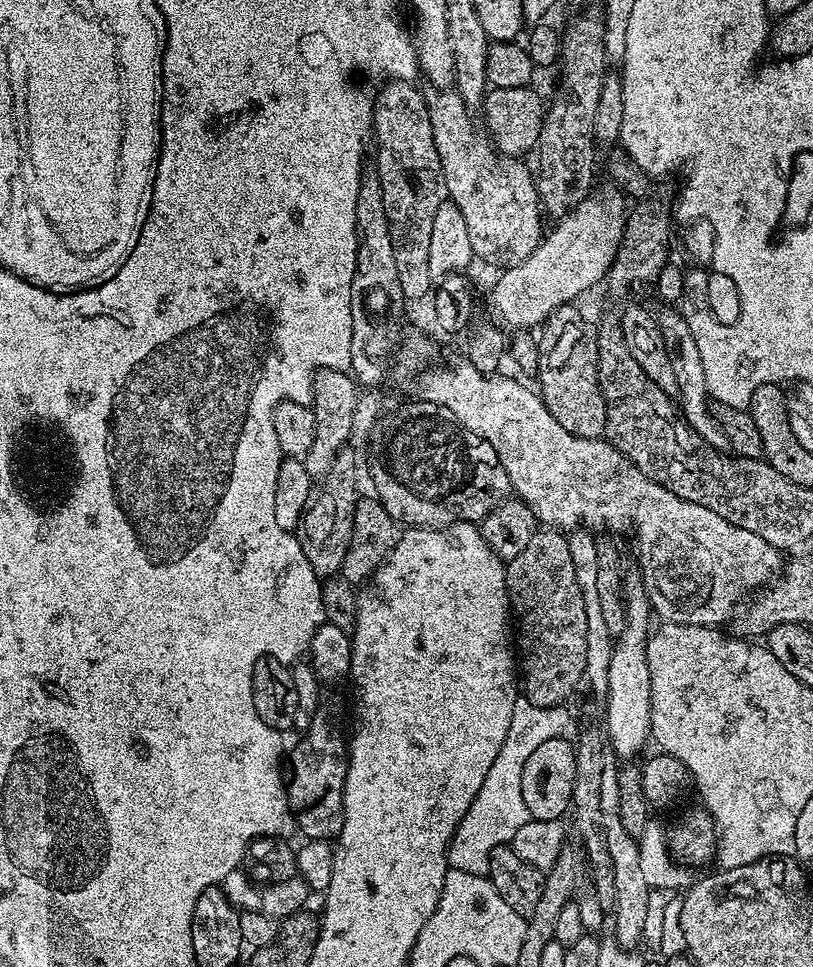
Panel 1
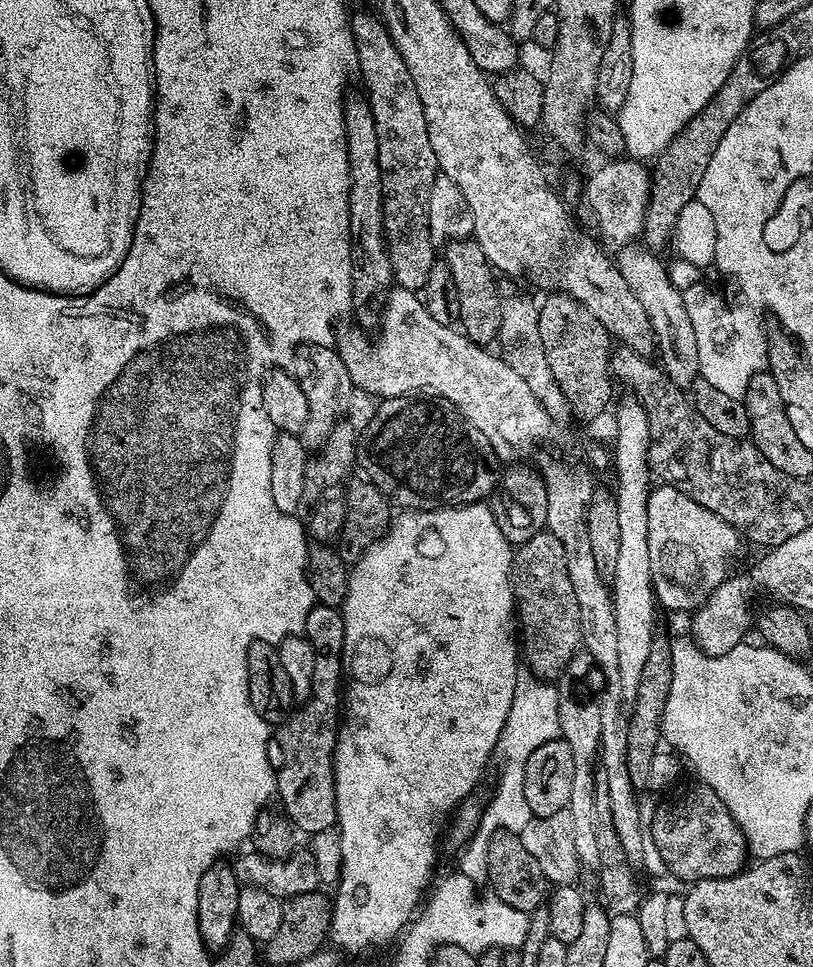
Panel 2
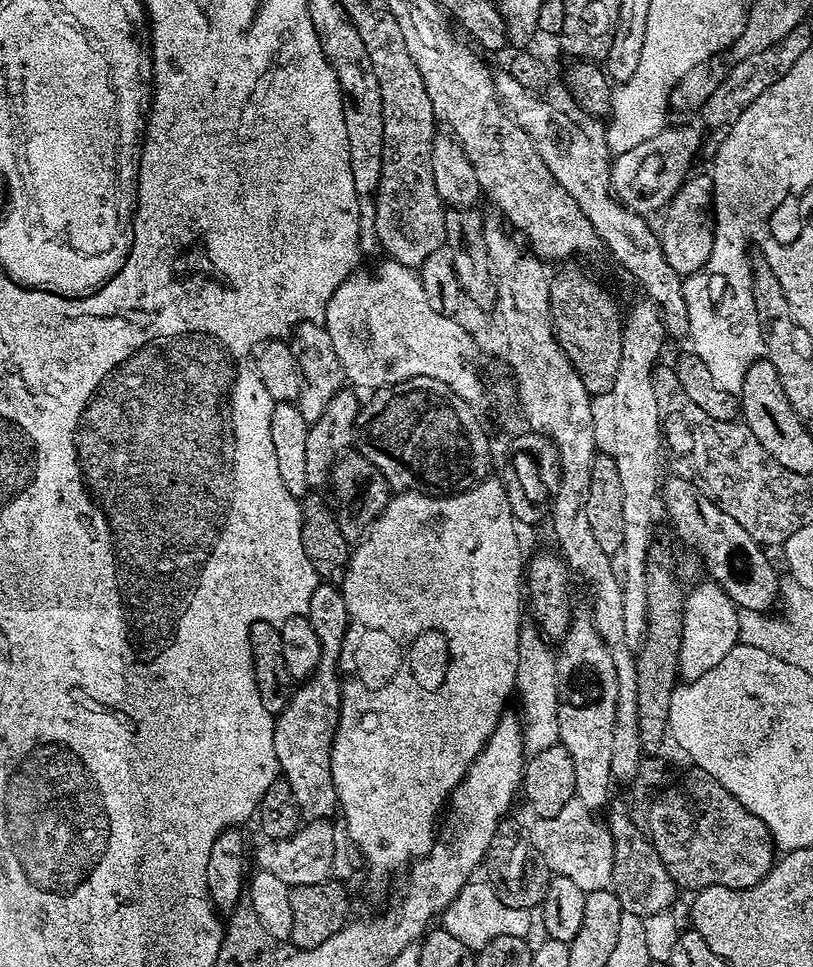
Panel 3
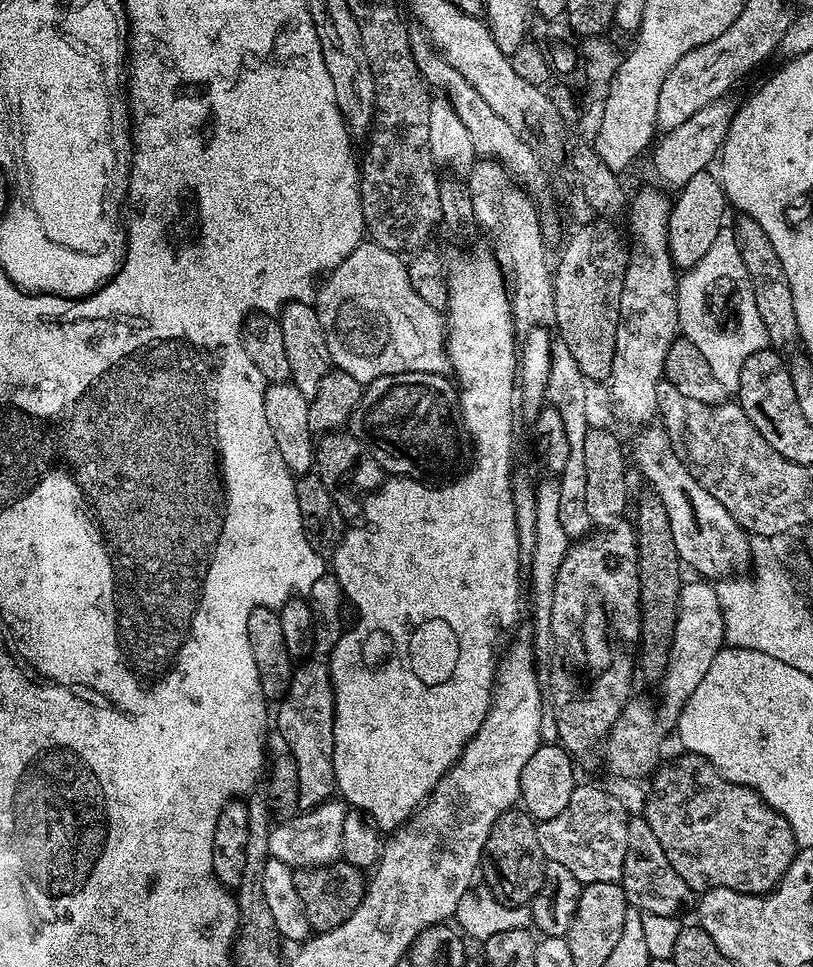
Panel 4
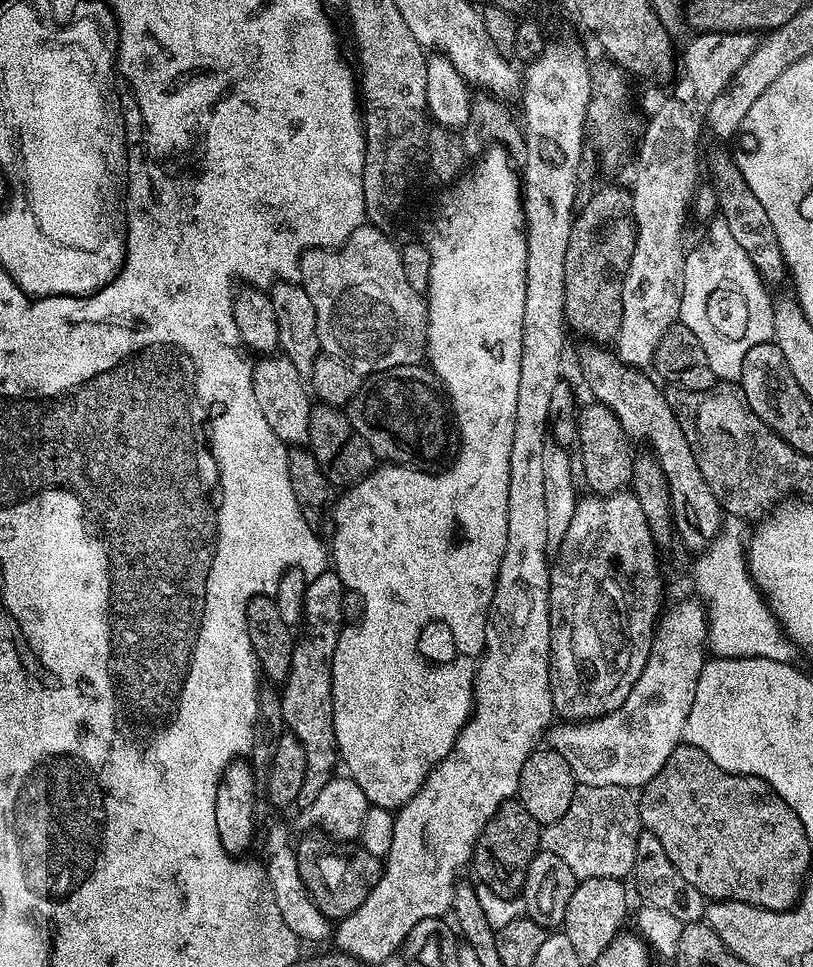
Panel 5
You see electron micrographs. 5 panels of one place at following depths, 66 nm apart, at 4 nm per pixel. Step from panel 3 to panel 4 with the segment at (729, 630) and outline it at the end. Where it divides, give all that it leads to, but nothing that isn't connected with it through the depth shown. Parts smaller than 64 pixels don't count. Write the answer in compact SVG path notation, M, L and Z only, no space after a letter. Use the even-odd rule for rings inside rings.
M692 578L692 581L689 579L683 585L680 594L669 665L666 666L665 676L658 683L661 696L660 712L664 715L664 720L654 705L643 704L642 701L636 700L637 698L629 699L628 705L616 719L616 724L608 733L608 739L602 745L604 764L614 775L621 776L624 780L636 780L639 776L647 777L657 767L656 759L660 756L664 735L675 729L676 720L682 714L690 694L698 690L698 682L706 678L706 670L710 670L714 658L718 658L725 644L722 606L718 602L715 587L703 578Z

